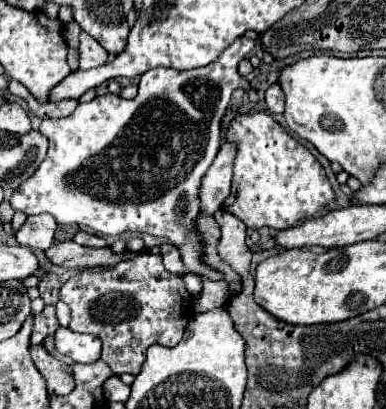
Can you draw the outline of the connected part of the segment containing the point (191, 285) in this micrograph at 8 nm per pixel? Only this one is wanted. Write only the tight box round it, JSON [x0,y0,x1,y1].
[183,274,203,295]

